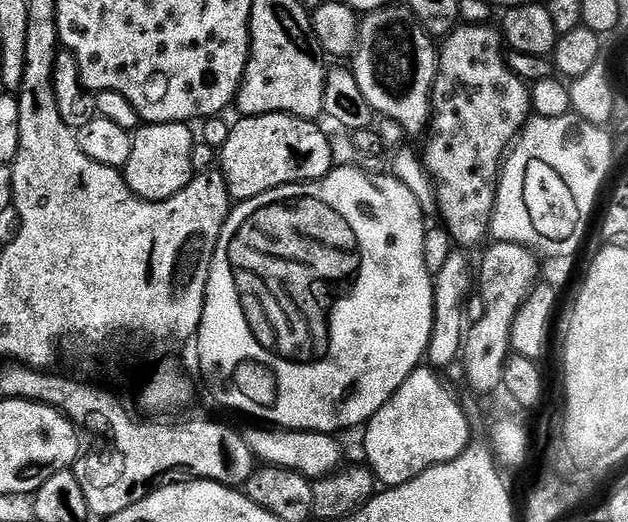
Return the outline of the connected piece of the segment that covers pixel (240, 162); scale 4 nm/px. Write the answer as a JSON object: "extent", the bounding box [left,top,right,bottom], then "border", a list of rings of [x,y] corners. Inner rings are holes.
{"extent":[217,115,335,200],"border":[[[253,115],[238,121],[240,123],[228,133],[223,151],[221,147],[217,155],[217,167],[223,172],[232,200],[261,197],[261,193],[269,193],[269,189],[284,187],[290,183],[315,183],[326,177],[335,167],[331,152],[332,140],[318,127],[318,122],[299,119],[295,115]]]}

